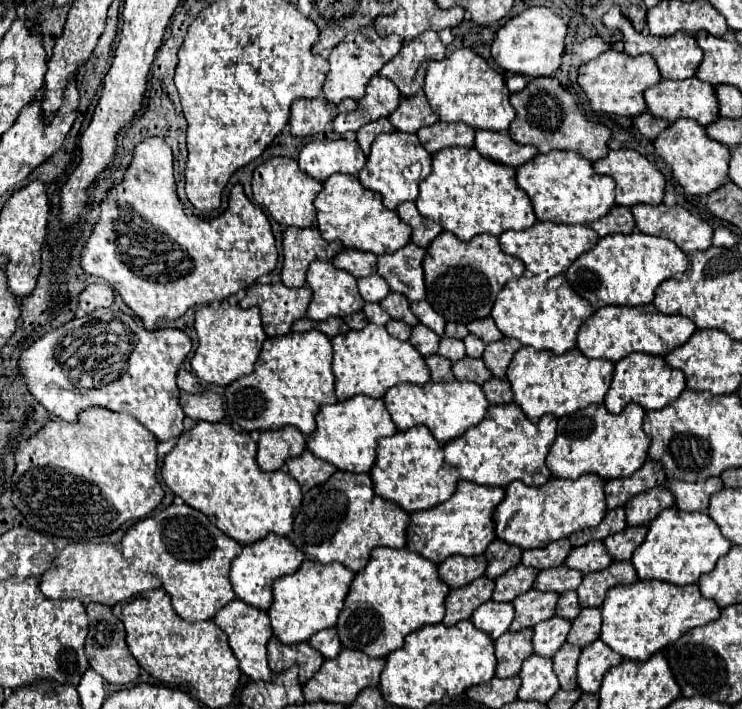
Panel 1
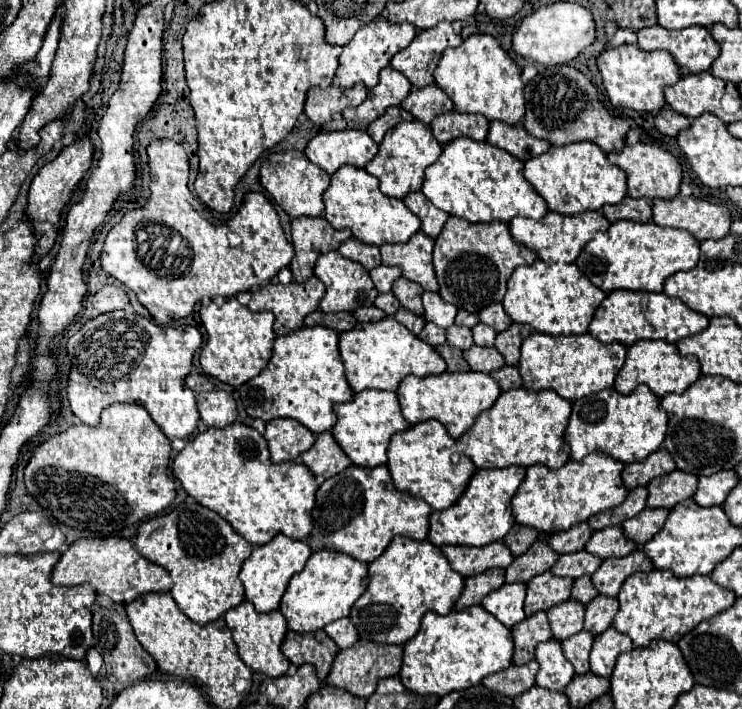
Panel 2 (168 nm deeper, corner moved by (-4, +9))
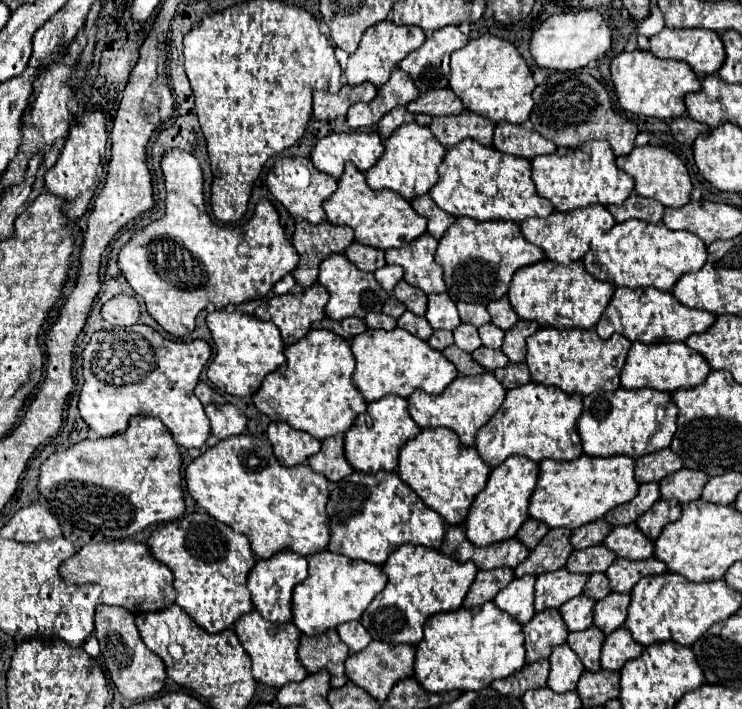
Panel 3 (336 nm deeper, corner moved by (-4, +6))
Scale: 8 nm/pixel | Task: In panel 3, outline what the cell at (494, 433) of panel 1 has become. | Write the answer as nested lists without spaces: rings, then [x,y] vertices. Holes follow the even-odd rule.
[[[528,382],[524,386],[506,392],[500,410],[484,424],[476,434],[476,450],[480,458],[496,468],[510,456],[526,456],[534,462],[544,458],[552,460],[574,460],[582,456],[580,438],[576,432],[576,420],[582,412],[582,398],[576,394],[566,394],[556,386],[540,386]]]

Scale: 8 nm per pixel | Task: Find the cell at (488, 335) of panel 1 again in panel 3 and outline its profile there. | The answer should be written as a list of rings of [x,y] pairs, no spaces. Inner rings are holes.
[[[506,296],[496,300],[496,302],[492,302],[492,304],[488,304],[488,312],[492,316],[492,324],[496,324],[502,330],[510,330],[518,322],[518,316],[512,310],[512,306],[510,306]]]

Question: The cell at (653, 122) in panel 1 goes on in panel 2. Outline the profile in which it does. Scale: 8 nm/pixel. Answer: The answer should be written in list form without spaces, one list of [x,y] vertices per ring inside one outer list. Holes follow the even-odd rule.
[[[664,107],[658,115],[656,115],[656,127],[660,133],[664,135],[670,135],[670,137],[676,137],[682,129],[688,129],[692,125],[692,119],[690,117],[684,117],[668,107]]]

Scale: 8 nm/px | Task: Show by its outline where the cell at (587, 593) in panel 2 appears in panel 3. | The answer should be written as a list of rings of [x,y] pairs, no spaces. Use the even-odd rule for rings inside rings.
[[[592,574],[584,586],[584,596],[592,598],[592,600],[600,600],[604,596],[610,594],[610,588],[608,588],[608,578],[604,574]]]

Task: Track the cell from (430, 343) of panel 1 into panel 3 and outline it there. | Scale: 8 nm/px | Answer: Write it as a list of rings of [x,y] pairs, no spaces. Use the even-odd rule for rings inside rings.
[[[434,330],[432,336],[428,338],[428,344],[430,344],[432,348],[436,348],[436,350],[444,350],[444,348],[448,348],[450,344],[454,344],[454,340],[452,340],[452,332]]]

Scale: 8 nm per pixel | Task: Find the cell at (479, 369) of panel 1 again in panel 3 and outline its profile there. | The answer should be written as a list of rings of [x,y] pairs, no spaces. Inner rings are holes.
[[[484,346],[476,348],[476,350],[472,352],[472,358],[474,358],[480,366],[484,366],[488,372],[494,372],[494,370],[498,370],[498,368],[504,368],[504,366],[508,364],[508,358],[504,356],[502,350],[490,350],[490,348],[484,348]]]

